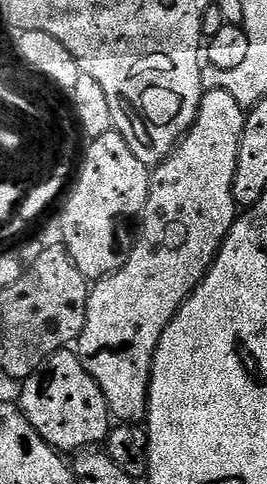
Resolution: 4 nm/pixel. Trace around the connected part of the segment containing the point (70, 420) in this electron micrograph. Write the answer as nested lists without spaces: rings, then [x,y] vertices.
[[[74,351],[54,352],[38,372],[22,381],[21,388],[23,393],[17,397],[17,403],[33,430],[41,434],[50,448],[63,454],[78,454],[106,441],[107,433],[113,427],[113,417],[107,408],[105,394],[101,394],[101,386],[93,382],[89,370],[81,366]]]

